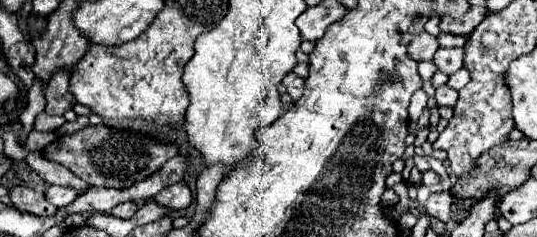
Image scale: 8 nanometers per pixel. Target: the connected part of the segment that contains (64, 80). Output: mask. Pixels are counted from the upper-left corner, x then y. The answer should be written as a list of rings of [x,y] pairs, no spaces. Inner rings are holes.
[[[58,70],[54,74],[54,78],[48,82],[48,86],[44,88],[46,114],[62,116],[66,110],[70,110],[76,104],[70,90],[68,90],[68,80],[70,80],[70,72]]]

